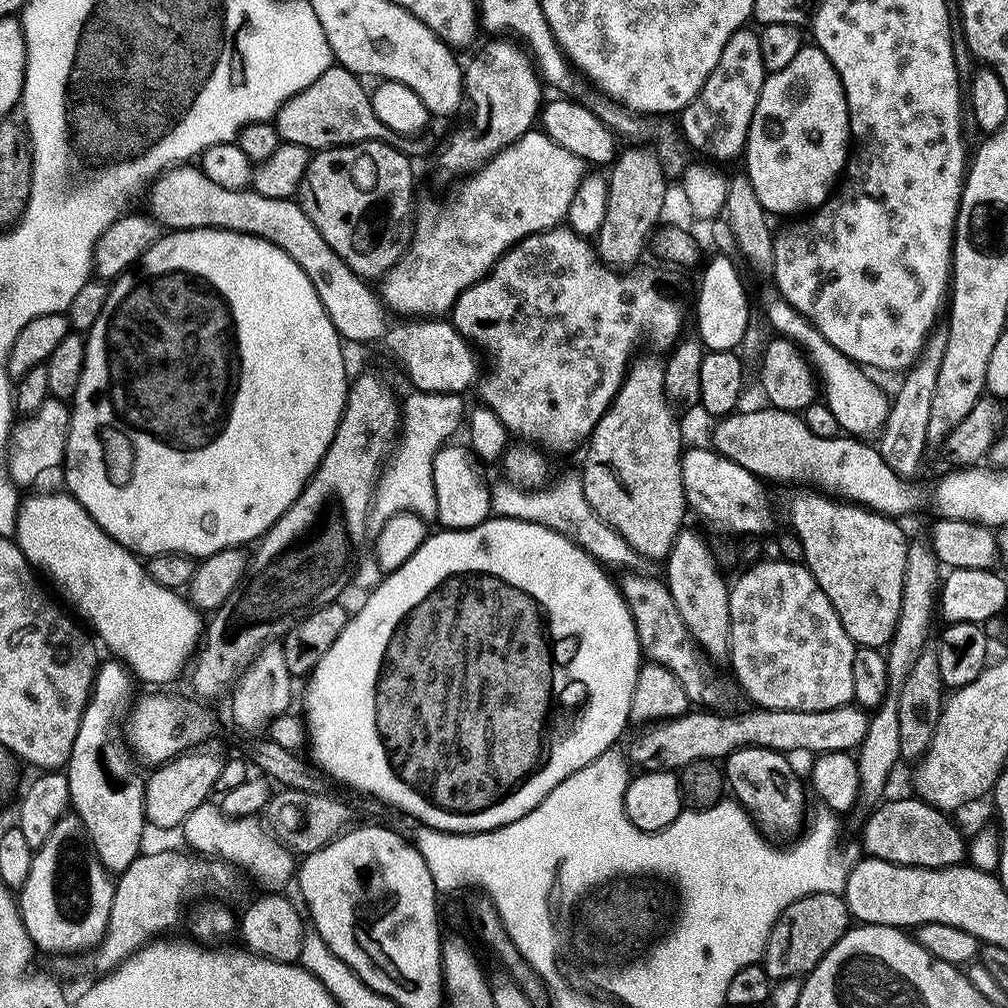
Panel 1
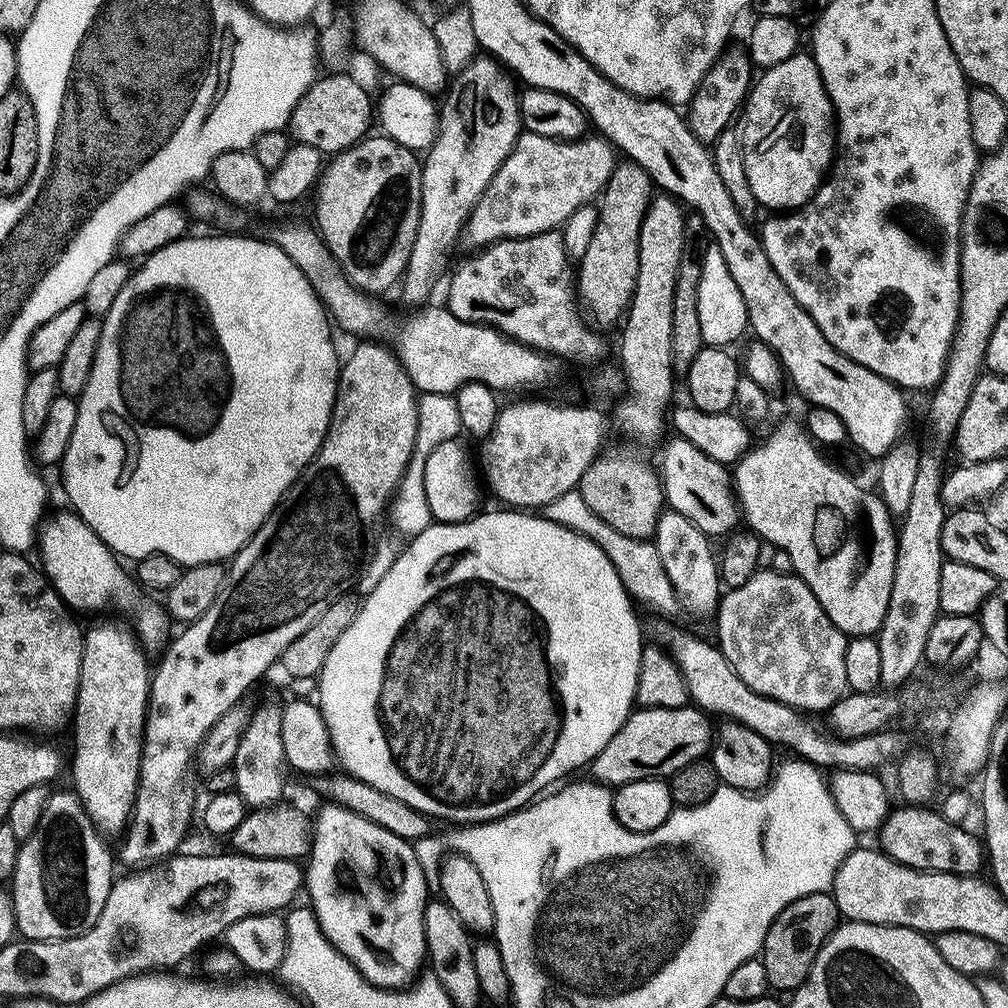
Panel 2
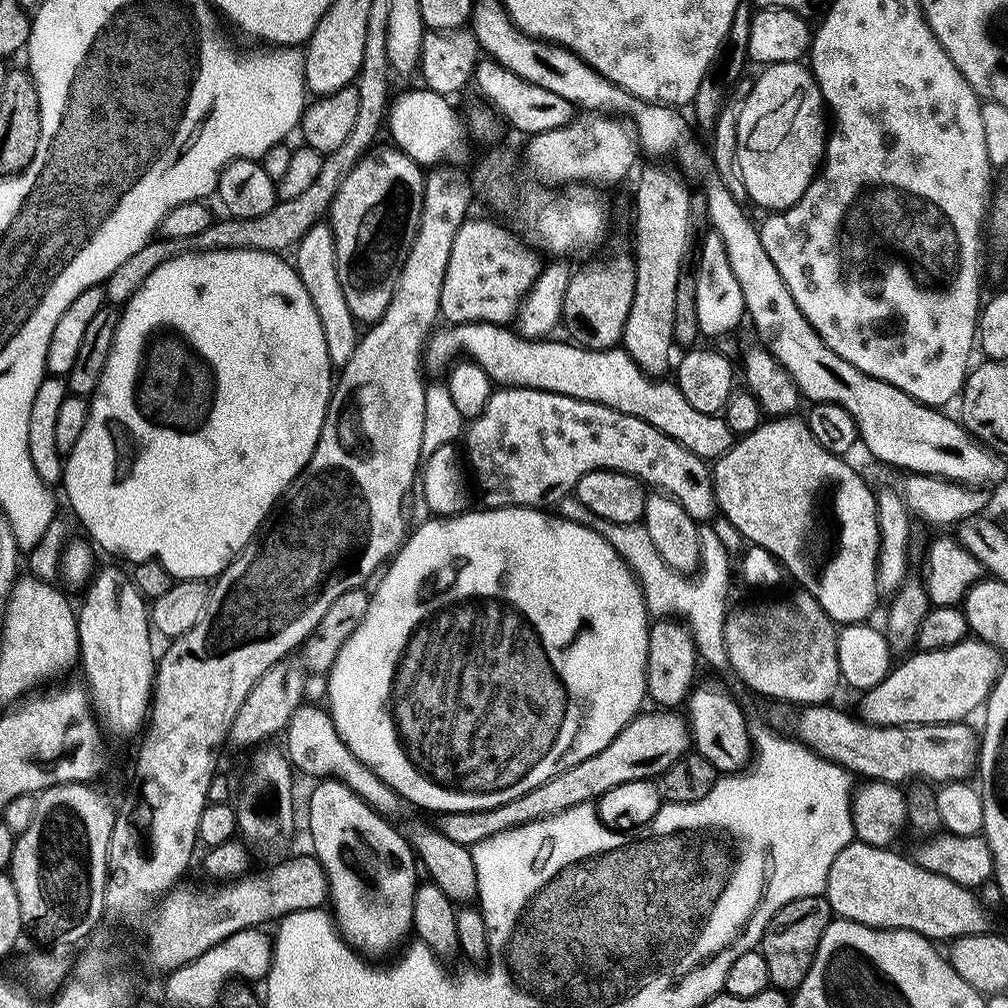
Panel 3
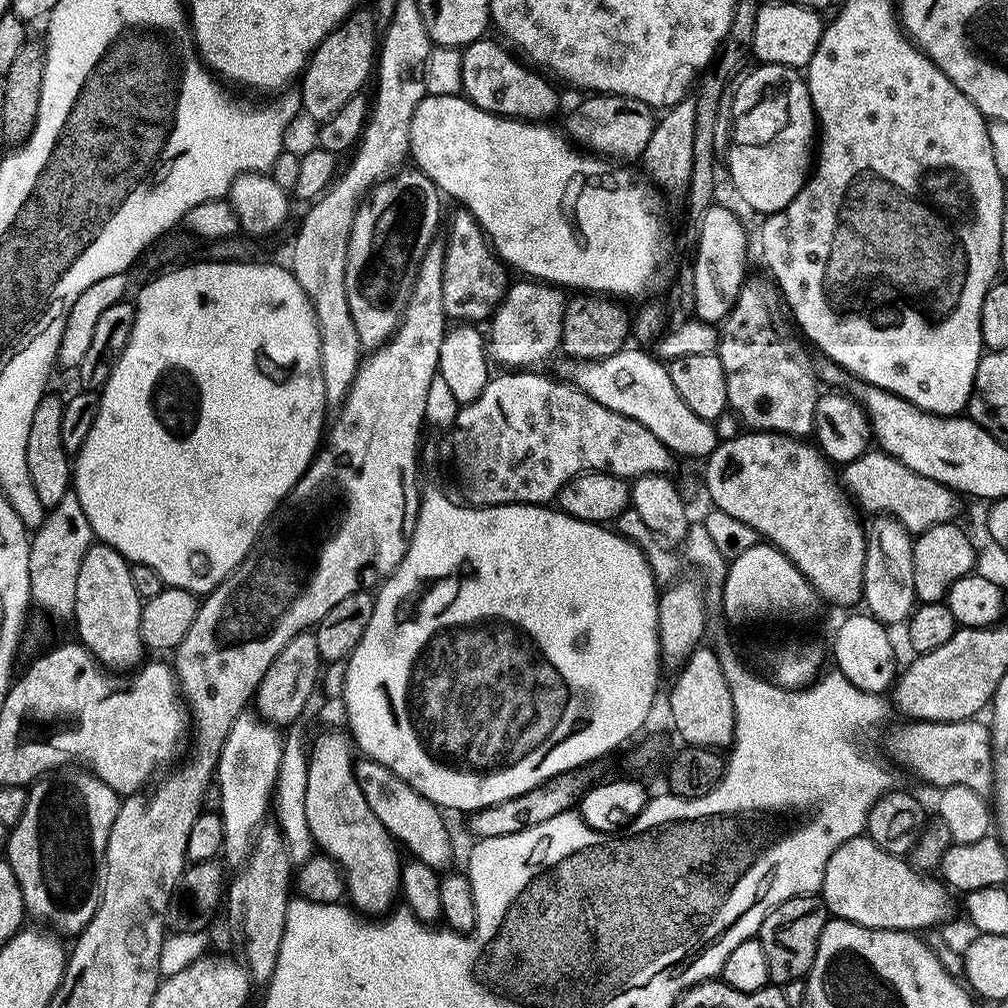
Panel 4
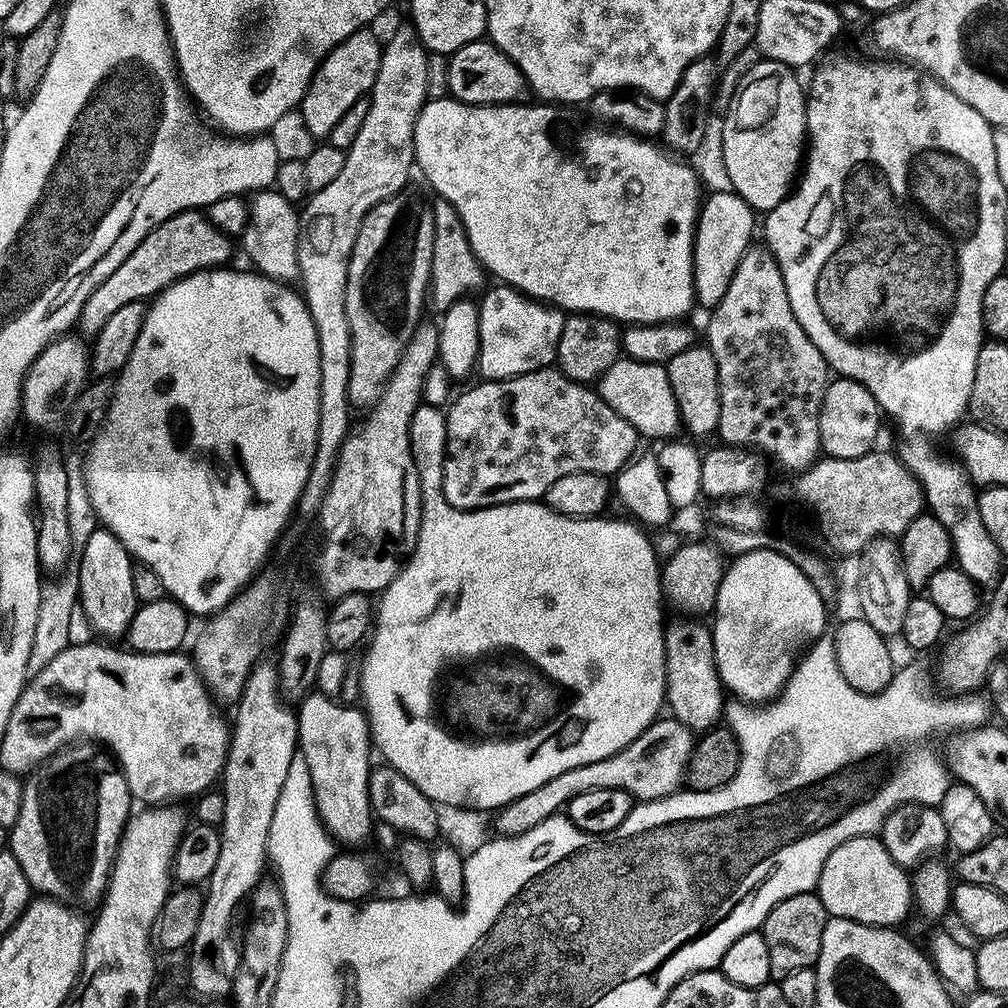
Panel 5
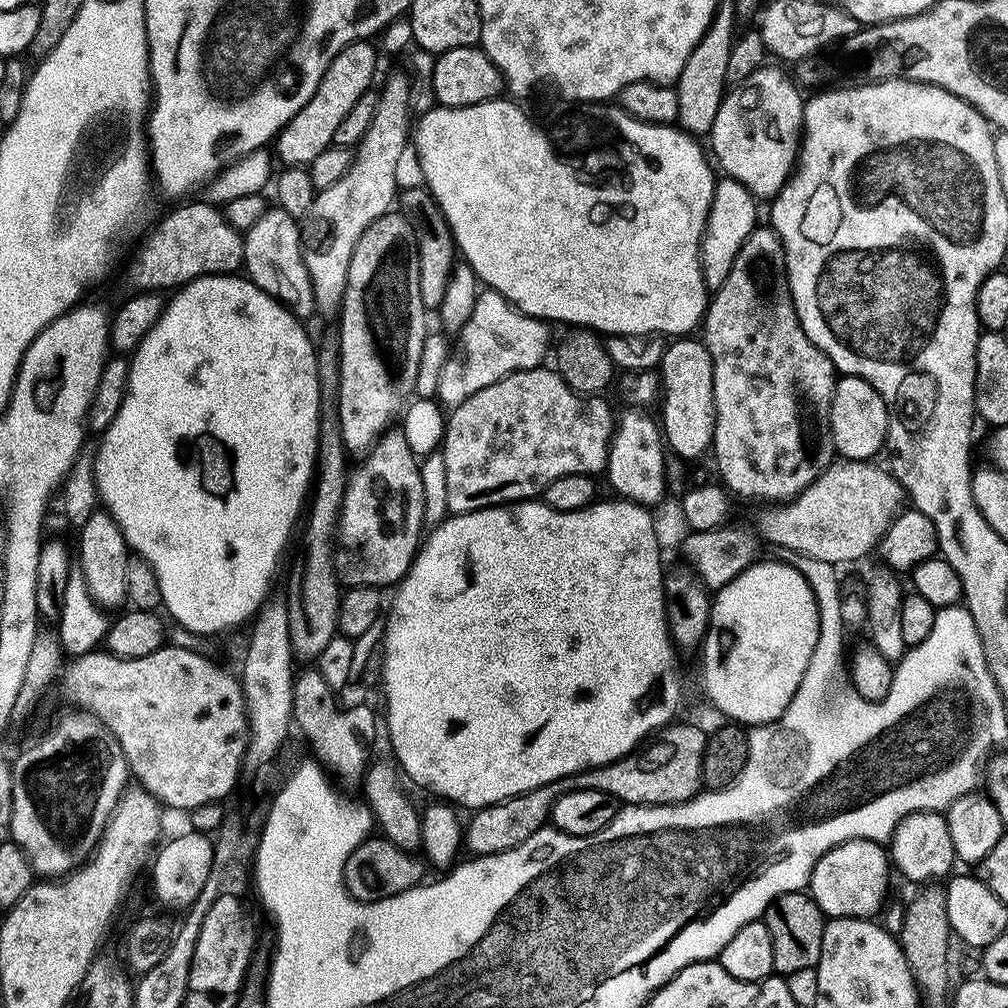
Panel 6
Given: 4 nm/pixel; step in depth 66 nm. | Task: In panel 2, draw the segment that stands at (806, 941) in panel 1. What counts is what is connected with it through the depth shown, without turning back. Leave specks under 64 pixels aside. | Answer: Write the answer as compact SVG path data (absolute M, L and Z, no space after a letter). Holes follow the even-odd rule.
M831 891L806 894L806 898L798 898L782 909L770 926L762 949L769 989L776 991L777 988L780 992L791 994L803 986L822 946L831 938L841 920L836 899Z

